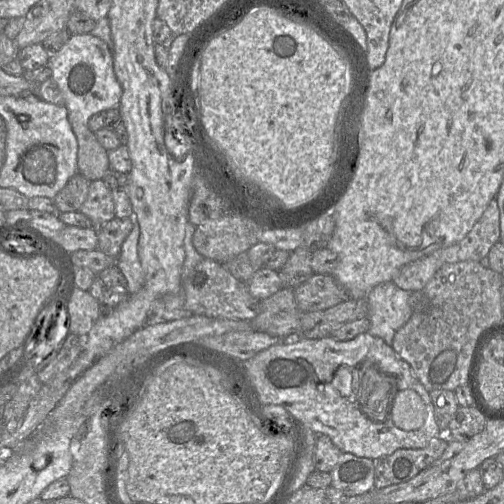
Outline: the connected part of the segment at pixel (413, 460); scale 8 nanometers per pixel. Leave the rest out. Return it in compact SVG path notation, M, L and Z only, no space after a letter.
M445 435L433 438L424 448L399 448L390 455L373 459L374 489L406 482L440 458L448 446Z

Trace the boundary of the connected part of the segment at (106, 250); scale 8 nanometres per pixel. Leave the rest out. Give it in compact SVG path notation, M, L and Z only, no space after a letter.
M113 218L97 229L97 249L104 254L117 258L120 254L122 244L131 232L134 218Z

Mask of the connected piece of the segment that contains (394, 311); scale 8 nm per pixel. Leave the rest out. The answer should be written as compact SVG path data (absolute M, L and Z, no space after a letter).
M393 281L381 283L375 286L366 296L366 300L368 303L367 317L370 321L370 328L368 332L373 336L380 337L386 343L392 345L395 333L407 323L407 321L413 314L413 310L411 307L412 293L421 293L421 292L408 292L406 290L399 288Z

